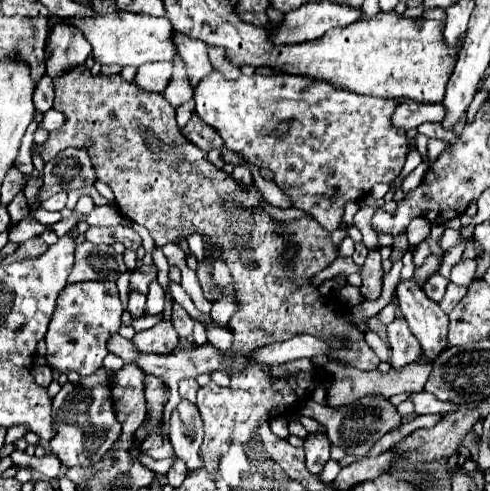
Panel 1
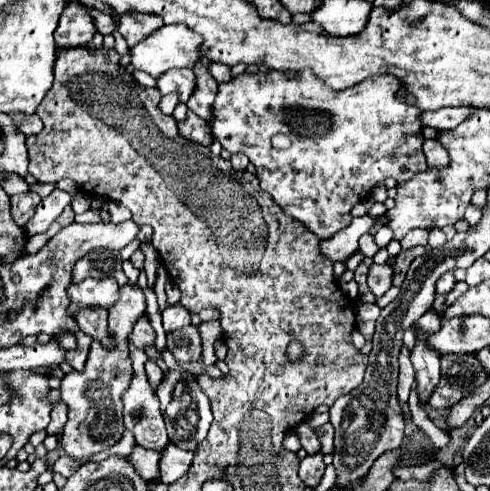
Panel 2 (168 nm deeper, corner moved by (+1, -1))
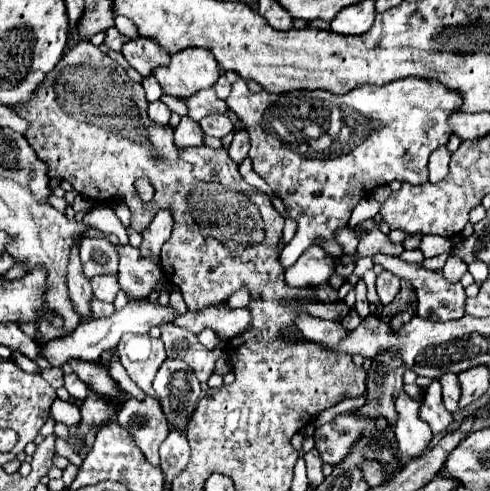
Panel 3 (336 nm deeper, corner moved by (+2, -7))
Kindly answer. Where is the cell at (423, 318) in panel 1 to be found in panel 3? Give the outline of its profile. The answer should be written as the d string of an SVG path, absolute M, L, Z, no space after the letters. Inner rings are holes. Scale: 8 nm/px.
M434 380L426 394L424 394L424 400L422 400L422 420L428 422L428 426L432 428L434 434L440 434L444 430L450 428L450 424L454 422L454 416L444 408L442 404L442 392L440 392L440 384L438 380Z

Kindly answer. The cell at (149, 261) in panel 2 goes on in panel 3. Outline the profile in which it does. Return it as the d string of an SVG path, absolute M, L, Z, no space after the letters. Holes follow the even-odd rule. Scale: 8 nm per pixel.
M158 210L154 220L150 222L150 226L142 232L142 244L140 244L140 252L144 256L150 258L158 258L160 256L160 248L162 244L170 238L172 232L172 212L170 210Z

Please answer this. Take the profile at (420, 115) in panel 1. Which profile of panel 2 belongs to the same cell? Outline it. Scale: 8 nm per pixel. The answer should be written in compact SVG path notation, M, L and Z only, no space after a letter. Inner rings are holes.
M465 106L443 108L443 110L435 110L435 112L423 112L421 122L425 126L437 128L437 130L453 130L467 118L467 114L469 114L469 108L465 108Z

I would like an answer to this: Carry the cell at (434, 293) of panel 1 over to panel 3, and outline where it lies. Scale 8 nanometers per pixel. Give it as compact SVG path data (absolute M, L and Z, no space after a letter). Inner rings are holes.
M452 256L452 258L448 258L442 274L454 284L454 282L458 282L458 280L462 278L462 274L464 274L466 270L468 270L468 264L464 264L464 260L462 260L460 256Z

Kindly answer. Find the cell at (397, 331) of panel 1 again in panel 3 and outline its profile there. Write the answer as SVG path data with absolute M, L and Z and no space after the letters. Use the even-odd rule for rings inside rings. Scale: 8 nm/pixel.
M400 392L396 398L396 414L398 418L394 424L394 434L398 452L404 460L418 458L432 440L430 426L420 418L420 402L410 398L406 392Z

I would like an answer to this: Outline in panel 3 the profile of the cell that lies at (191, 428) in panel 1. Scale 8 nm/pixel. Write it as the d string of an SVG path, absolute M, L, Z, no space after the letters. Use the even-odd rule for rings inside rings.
M168 358L154 378L154 390L160 396L162 412L168 422L186 430L186 424L202 394L194 370L180 358Z

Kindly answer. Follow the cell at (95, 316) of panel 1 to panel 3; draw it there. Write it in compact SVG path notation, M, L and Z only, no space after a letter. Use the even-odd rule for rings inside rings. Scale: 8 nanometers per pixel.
M108 274L94 276L90 282L92 282L92 292L96 298L100 298L102 302L114 302L116 292L120 290L116 276L108 276Z

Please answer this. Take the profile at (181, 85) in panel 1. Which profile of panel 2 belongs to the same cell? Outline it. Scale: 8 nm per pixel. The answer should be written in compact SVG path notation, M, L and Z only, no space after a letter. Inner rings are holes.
M167 94L167 96L163 96L161 98L161 102L159 102L159 108L161 108L161 112L163 114L173 114L173 110L175 110L175 106L179 104L179 94Z

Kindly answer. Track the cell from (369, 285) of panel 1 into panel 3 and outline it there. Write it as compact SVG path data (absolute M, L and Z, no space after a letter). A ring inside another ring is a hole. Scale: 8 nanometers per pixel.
M384 270L378 276L378 280L376 280L376 290L378 290L380 302L382 304L390 304L396 298L396 294L400 292L400 280L394 274L390 274L390 272Z

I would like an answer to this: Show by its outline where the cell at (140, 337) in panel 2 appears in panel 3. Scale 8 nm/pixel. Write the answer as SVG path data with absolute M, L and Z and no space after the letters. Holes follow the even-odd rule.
M124 334L118 342L118 352L122 366L126 368L128 376L136 382L136 386L142 388L148 396L158 398L158 394L152 388L152 380L162 362L168 358L164 342L160 338L150 338L148 334Z

